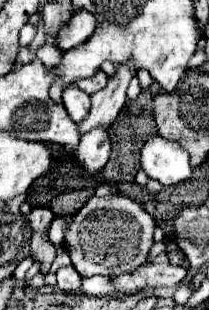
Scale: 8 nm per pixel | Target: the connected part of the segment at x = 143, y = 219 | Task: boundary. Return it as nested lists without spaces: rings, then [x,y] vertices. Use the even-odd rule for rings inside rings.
[[[107,195],[87,201],[77,211],[71,229],[65,233],[65,249],[81,277],[117,277],[145,263],[153,245],[155,227],[157,221],[139,203],[125,195]]]

